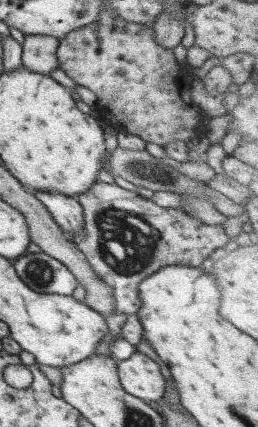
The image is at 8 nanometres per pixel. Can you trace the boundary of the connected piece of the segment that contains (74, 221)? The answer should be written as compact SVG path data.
M43 190L31 193L45 206L52 220L64 231L66 237L76 234L82 228L82 207L75 197Z

